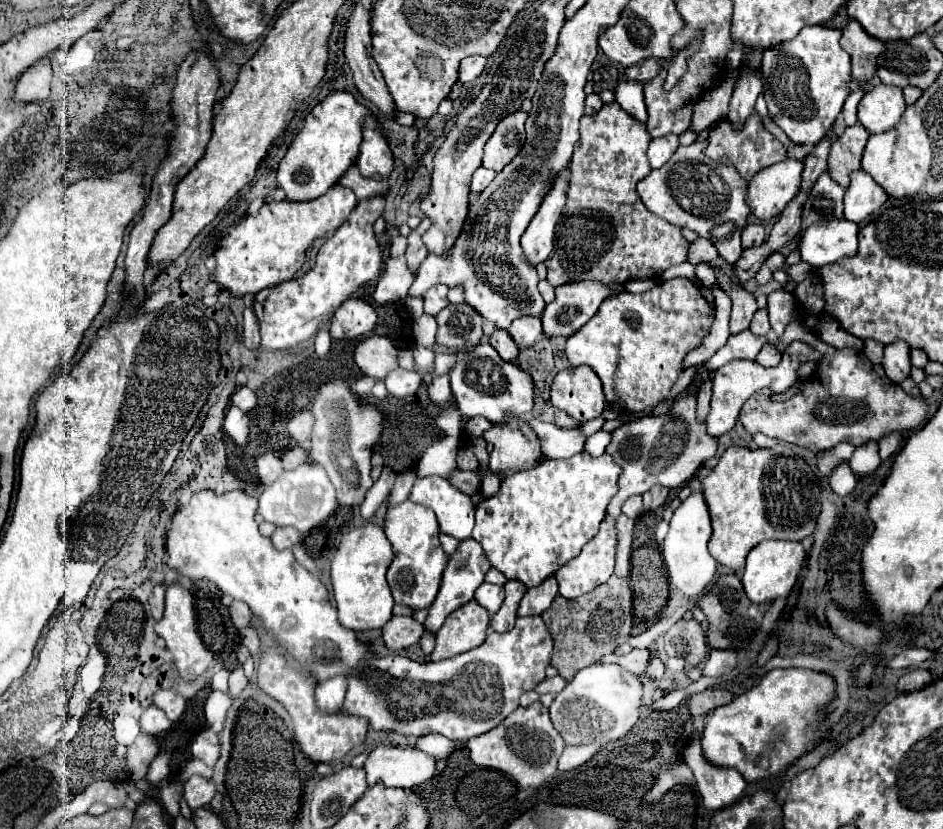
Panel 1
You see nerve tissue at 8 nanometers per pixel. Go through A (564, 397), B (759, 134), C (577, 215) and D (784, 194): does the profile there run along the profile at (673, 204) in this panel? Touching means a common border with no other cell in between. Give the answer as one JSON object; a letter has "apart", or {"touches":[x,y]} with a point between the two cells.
{"A":"apart","B":{"touches":[724,160]},"C":{"touches":[646,207]},"D":{"touches":[745,198]}}

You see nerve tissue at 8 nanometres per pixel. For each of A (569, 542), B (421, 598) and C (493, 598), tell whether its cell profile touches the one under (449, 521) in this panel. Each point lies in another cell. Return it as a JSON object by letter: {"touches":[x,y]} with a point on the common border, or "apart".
{"A":{"touches":[474,521]},"B":{"touches":[431,509]},"C":"apart"}

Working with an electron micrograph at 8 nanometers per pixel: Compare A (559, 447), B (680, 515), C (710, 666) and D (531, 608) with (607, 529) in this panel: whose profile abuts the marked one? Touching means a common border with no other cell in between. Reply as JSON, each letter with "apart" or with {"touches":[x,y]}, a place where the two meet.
{"A":"apart","B":"apart","C":"apart","D":{"touches":[557,584]}}

